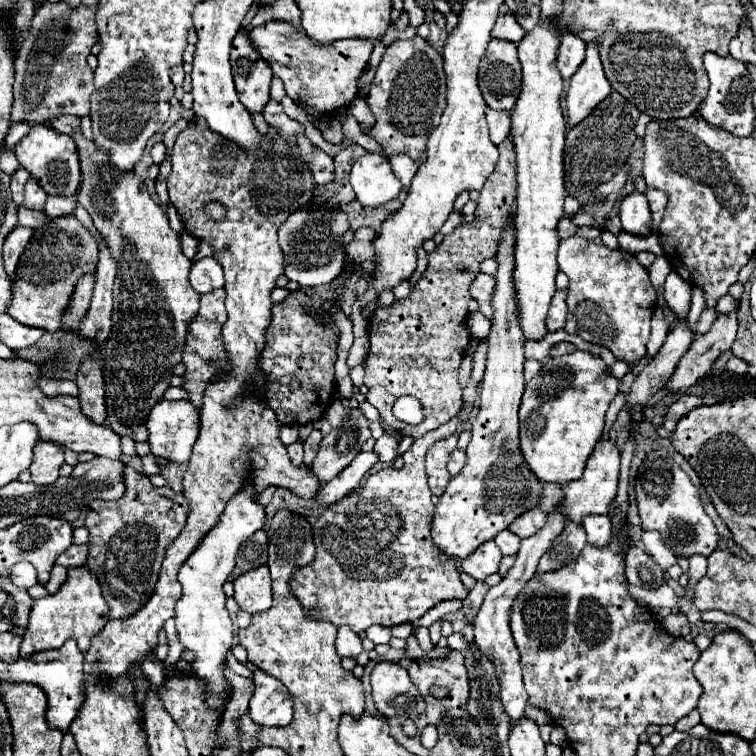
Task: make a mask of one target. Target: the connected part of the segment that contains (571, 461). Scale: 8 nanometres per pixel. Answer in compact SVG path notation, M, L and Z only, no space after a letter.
M587 351L549 357L537 377L525 385L519 407L519 447L527 467L543 483L569 483L581 477L585 463L597 445L605 411L619 391L619 381L607 373L607 365Z

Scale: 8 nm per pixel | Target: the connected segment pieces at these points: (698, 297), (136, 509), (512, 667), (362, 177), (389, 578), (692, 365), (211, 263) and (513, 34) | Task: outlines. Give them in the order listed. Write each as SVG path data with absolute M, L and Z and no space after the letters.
M692 286L691 307L687 316L688 326L694 334L697 333L696 322L705 308L705 294L699 287Z
M133 467L125 469L125 487L127 491L121 499L92 500L88 505L87 517L85 517L85 527L89 529L87 567L97 575L103 587L103 597L111 609L111 619L127 617L139 611L149 601L155 589L159 571L161 571L165 551L171 545L171 541L179 537L187 521L187 499L183 499L183 493L175 493L171 487L155 487L147 475L141 475Z
M557 509L551 511L547 515L547 525L543 525L543 529L539 529L539 533L527 537L527 539L521 539L521 549L517 553L517 561L515 565L511 567L511 571L503 577L503 581L495 587L489 589L487 597L485 597L485 603L475 619L475 643L479 645L479 649L483 653L487 653L487 657L495 663L497 667L497 681L501 685L501 703L503 703L503 709L509 713L511 717L511 725L515 725L523 713L525 713L525 705L527 705L527 691L523 687L523 679L521 679L521 663L519 663L519 651L515 649L515 641L511 637L511 629L509 629L509 617L511 617L511 605L517 597L517 593L525 587L525 583L535 575L535 569L537 569L537 563L541 559L541 555L551 547L553 539L563 531L563 527L567 525L567 517L563 517L563 513L559 513Z
M367 153L359 157L351 167L351 185L357 199L365 207L377 207L395 199L403 185L393 175L387 157Z
M451 419L451 423L445 423L443 427L437 427L415 439L413 445L403 453L403 469L387 467L375 475L369 475L359 487L355 487L353 493L321 513L321 517L313 525L315 559L305 567L295 569L289 583L289 589L295 593L303 609L307 609L307 617L329 621L335 627L347 625L355 633L361 633L371 625L393 627L401 623L411 623L441 601L463 601L467 597L467 589L463 587L457 573L457 563L453 559L443 559L439 555L439 549L431 543L431 519L435 505L431 503L431 491L425 475L427 449L435 441L453 435L455 427L457 419Z
M737 311L719 313L711 329L703 337L695 337L687 353L681 357L673 377L667 381L669 393L677 393L697 383L703 375L709 373L717 357L731 349L737 337Z
M213 257L201 259L201 261L193 263L189 279L191 279L191 287L197 293L201 293L201 295L209 293L217 287L223 287L223 267Z
M503 3L499 7L499 17L497 17L497 23L495 23L493 31L491 31L491 37L493 39L503 39L503 41L515 41L515 43L519 43L523 39L523 35L525 35L525 31L515 21L515 17L509 11L509 7Z

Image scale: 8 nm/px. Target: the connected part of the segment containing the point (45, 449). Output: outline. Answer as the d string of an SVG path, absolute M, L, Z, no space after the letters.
M37 443L35 445L33 463L29 467L33 475L33 483L51 485L59 477L59 469L63 465L63 449L55 443Z

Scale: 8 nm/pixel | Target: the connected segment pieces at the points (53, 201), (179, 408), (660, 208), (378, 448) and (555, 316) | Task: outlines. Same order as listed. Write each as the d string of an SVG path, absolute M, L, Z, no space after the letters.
M73 195L71 199L65 199L65 197L49 197L49 199L45 201L43 213L45 213L47 217L69 215L69 213L73 213L75 205L77 205L77 195Z
M159 401L155 409L147 415L145 427L149 431L149 447L157 457L165 457L169 461L185 463L191 457L191 449L199 435L199 411L189 401Z
M647 187L645 195L647 195L647 199L649 199L651 213L653 213L653 229L657 231L657 227L659 227L659 223L661 223L661 217L663 217L663 211L665 211L665 205L667 205L667 193L663 193L661 189L651 189L651 187Z
M383 435L375 441L373 451L377 453L381 463L391 463L397 457L397 445L399 445L399 439L395 439L391 435Z
M567 289L563 291L555 291L553 295L553 301L551 301L551 307L547 311L547 317L545 317L545 325L547 325L547 331L553 333L553 331L559 331L565 327L565 317L567 317L567 305L565 305L565 297L567 297Z

